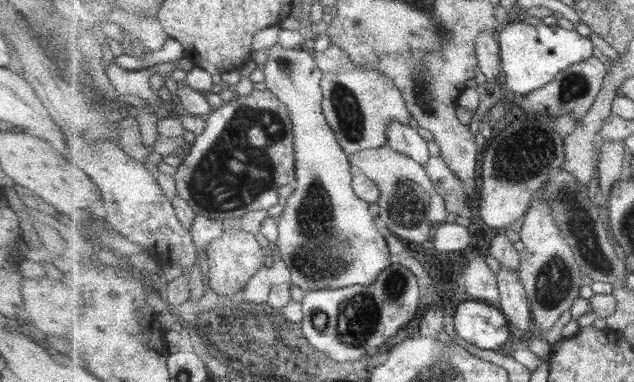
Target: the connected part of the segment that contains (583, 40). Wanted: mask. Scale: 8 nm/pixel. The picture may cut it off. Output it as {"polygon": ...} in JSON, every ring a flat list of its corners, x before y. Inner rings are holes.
{"polygon":[[520,18,506,21,497,34,497,40,500,42,506,85,517,95,527,95,545,87,571,65,587,61,595,55,593,41,575,30,565,29,559,24,548,26,540,23,533,26,522,22]]}

